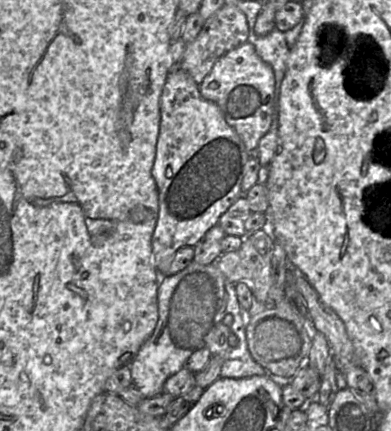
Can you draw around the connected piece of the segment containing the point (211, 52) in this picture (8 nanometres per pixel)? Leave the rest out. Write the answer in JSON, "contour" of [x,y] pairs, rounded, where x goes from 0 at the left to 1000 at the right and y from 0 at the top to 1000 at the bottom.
{"contour":[[[573,9],[560,26],[527,46],[501,90],[478,102],[458,155],[476,165],[509,197],[563,132],[634,97],[634,88],[637,63],[627,32],[604,14]]]}

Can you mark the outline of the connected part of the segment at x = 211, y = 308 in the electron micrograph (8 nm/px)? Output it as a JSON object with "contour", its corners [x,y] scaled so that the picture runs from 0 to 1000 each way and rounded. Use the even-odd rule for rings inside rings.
{"contour":[[[491,603],[473,624],[450,636],[409,640],[402,703],[404,745],[396,763],[330,845],[338,889],[348,893],[368,923],[391,923],[414,914],[425,882],[460,861],[499,814],[519,807],[535,810],[540,826],[558,826],[568,833],[563,875],[629,877],[650,870],[691,870],[714,893],[739,893],[744,877],[688,865],[645,831],[629,787],[632,722],[616,715],[601,677],[601,661],[558,624],[552,603],[527,615],[506,613]],[[591,775],[606,784],[604,803],[586,800]]]}

